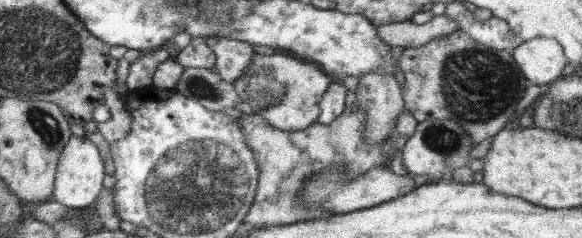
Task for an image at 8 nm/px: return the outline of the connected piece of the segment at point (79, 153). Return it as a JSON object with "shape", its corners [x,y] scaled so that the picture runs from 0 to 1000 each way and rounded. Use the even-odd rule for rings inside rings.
{"shape":[[[122,571],[117,605],[110,613],[103,655],[93,761],[93,798],[88,840],[101,849],[119,874],[148,874],[163,849],[168,815],[175,807],[180,744],[180,685],[172,660],[168,626],[148,576]]]}

